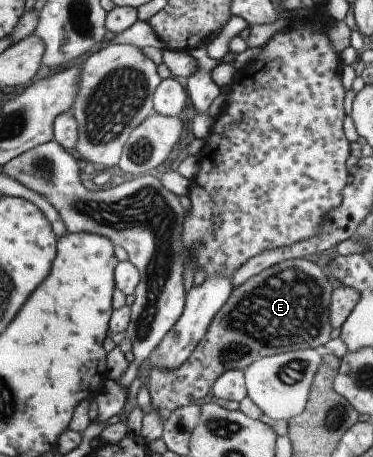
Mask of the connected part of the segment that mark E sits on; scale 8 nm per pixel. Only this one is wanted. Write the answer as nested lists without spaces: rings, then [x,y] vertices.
[[[287,259],[259,274],[247,278],[241,286],[235,286],[227,298],[227,302],[217,310],[215,316],[206,328],[203,338],[197,343],[187,360],[175,370],[163,368],[150,368],[147,372],[147,391],[151,398],[151,407],[158,411],[164,422],[169,414],[177,408],[194,402],[203,402],[210,395],[210,389],[215,379],[227,370],[243,370],[259,356],[279,354],[287,350],[301,350],[301,348],[315,348],[329,340],[331,324],[327,320],[330,294],[332,293],[330,281],[323,271],[313,262],[305,259]]]

